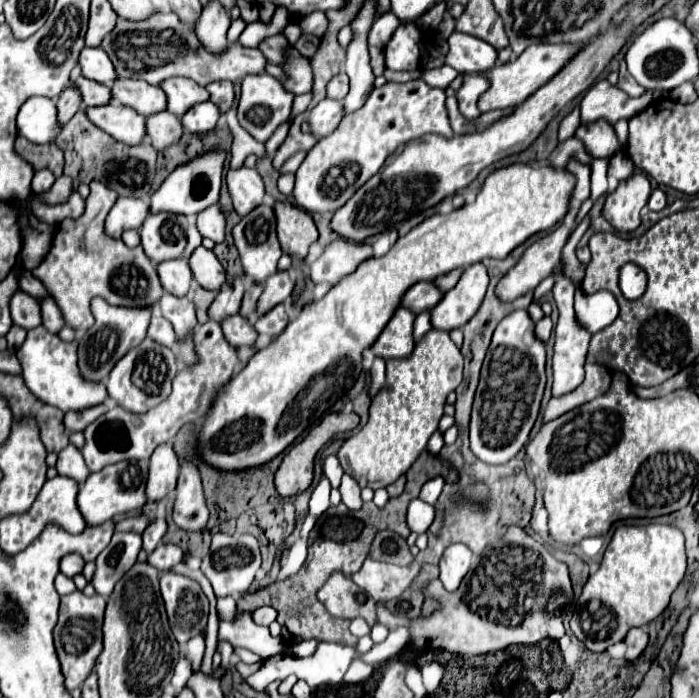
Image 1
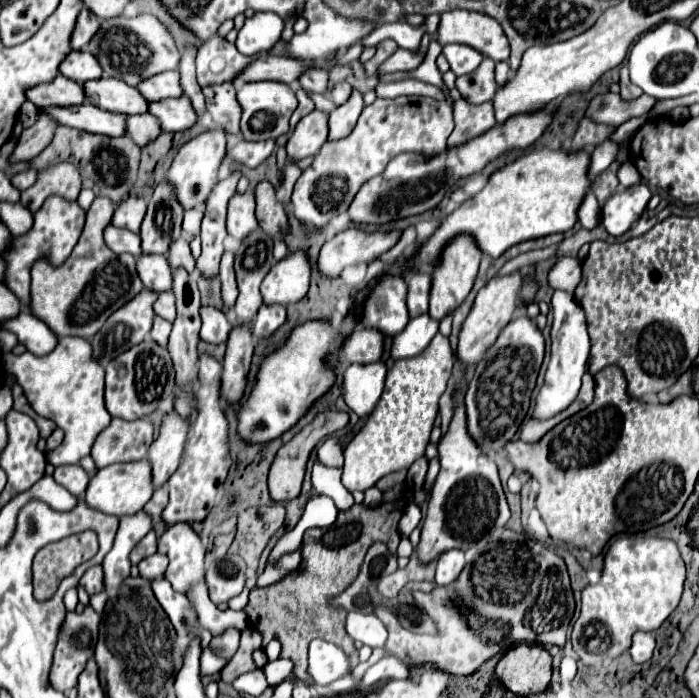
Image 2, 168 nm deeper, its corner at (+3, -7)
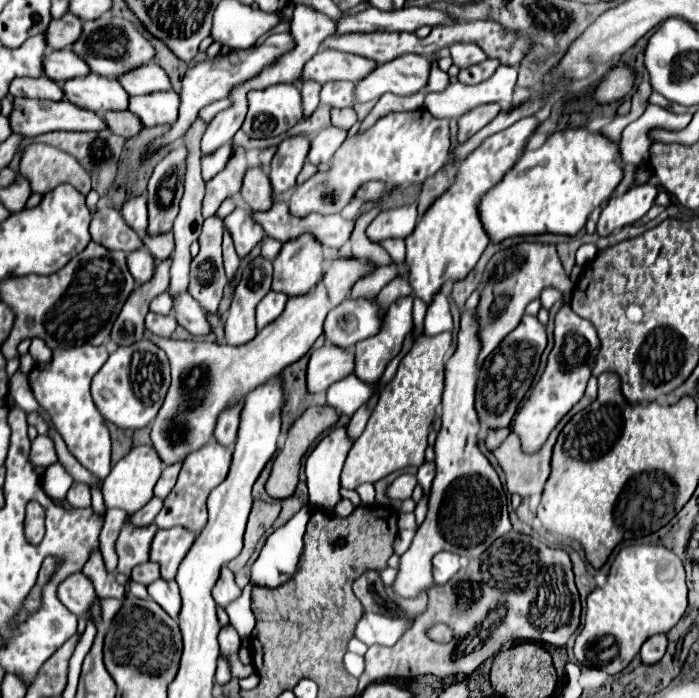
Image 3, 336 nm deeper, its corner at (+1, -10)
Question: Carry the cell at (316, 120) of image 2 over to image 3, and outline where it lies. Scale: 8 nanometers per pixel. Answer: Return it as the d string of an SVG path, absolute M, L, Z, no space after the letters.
M304 136L286 138L278 146L278 152L272 158L272 166L268 174L272 184L272 196L284 194L296 186L296 176L306 162L308 150L310 150L310 142Z

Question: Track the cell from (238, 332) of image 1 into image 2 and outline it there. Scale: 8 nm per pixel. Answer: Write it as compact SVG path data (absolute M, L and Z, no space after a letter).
M202 307L200 317L202 317L200 339L214 343L214 345L226 343L228 333L232 329L232 323L226 319L226 315L214 307Z

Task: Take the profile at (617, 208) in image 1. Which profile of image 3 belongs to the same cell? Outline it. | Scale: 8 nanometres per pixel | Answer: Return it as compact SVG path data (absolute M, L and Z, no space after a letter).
M646 182L632 186L624 196L612 196L610 202L602 208L598 220L598 234L608 236L626 224L634 224L640 220L656 200L656 186Z

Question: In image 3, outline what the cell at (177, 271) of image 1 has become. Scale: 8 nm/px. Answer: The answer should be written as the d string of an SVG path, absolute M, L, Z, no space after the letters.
M138 248L128 254L128 268L130 268L130 274L134 276L136 284L142 284L152 278L156 260L150 256L150 252L146 248Z

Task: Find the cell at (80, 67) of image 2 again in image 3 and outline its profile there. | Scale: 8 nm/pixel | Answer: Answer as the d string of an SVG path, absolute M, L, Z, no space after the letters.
M64 48L64 50L54 50L54 52L48 52L44 56L44 74L62 84L66 82L68 78L78 78L78 76L86 76L90 72L90 68L86 68L84 60L80 60L80 56L76 56L72 50Z

